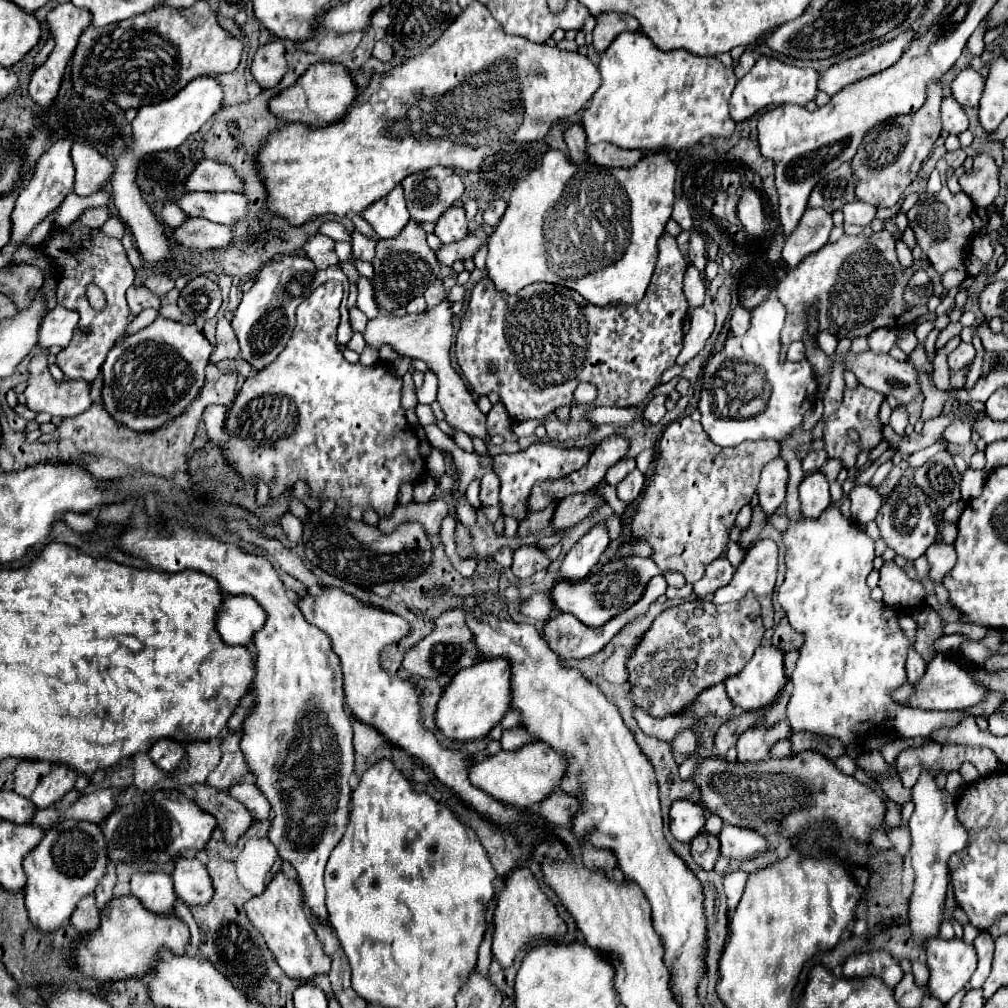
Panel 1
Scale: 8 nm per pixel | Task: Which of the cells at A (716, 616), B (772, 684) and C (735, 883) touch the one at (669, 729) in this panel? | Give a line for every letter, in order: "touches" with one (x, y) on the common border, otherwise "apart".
A: touches (657, 716)
B: apart
C: apart

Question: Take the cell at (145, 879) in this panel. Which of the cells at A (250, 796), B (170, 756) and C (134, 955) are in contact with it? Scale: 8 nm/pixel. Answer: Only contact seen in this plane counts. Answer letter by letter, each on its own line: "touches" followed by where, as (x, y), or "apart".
A: apart
B: apart
C: touches (146, 908)

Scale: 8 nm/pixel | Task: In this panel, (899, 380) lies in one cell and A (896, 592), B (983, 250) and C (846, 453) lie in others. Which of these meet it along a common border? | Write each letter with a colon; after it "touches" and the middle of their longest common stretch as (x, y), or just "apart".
A: apart
B: apart
C: touches (872, 389)

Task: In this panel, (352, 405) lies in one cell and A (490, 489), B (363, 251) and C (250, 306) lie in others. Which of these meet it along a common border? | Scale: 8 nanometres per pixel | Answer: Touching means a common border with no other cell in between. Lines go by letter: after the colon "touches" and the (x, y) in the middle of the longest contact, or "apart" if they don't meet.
A: apart
B: apart
C: touches (296, 318)

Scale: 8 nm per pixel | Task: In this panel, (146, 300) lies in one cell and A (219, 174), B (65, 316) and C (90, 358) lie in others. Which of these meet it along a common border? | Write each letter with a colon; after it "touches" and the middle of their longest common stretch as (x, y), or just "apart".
A: apart
B: apart
C: touches (126, 300)

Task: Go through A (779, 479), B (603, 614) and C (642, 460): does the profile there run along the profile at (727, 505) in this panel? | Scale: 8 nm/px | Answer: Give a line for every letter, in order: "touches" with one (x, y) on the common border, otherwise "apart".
A: touches (761, 471)
B: touches (657, 565)
C: touches (654, 460)

